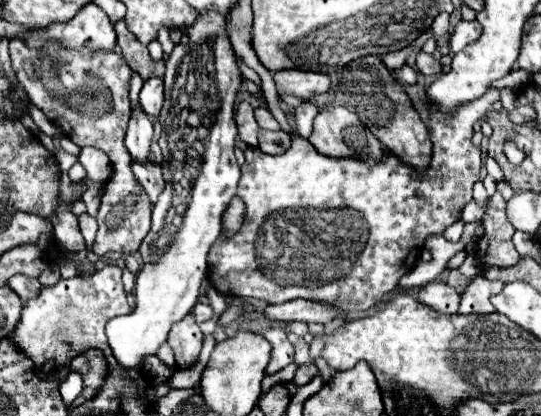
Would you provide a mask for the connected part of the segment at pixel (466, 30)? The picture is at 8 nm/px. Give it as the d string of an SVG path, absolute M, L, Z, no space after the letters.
M476 19L474 21L460 21L454 27L454 33L450 37L450 51L452 53L462 51L466 45L478 41L480 35L482 35L482 27L480 27L480 23Z

